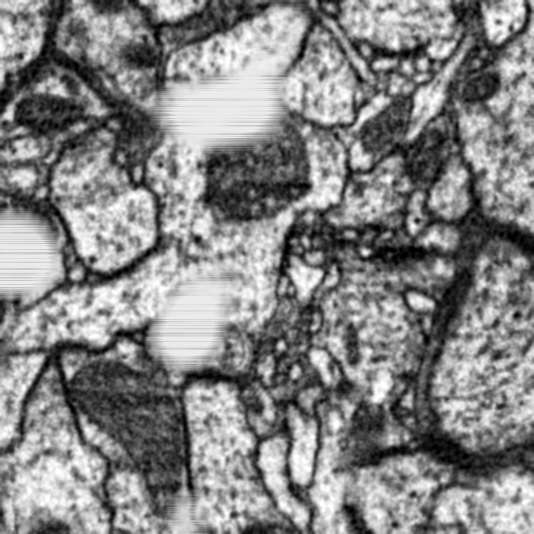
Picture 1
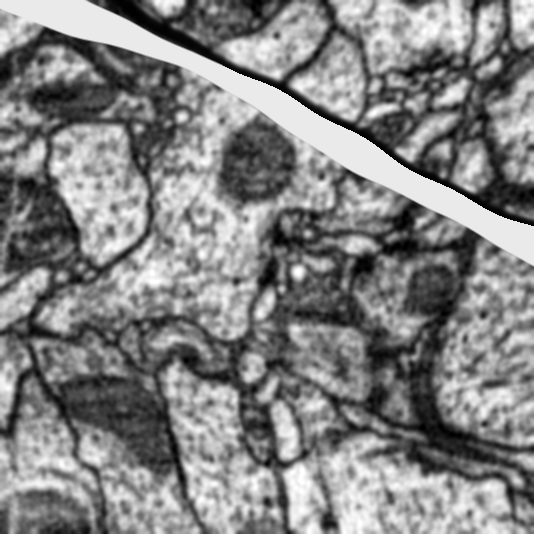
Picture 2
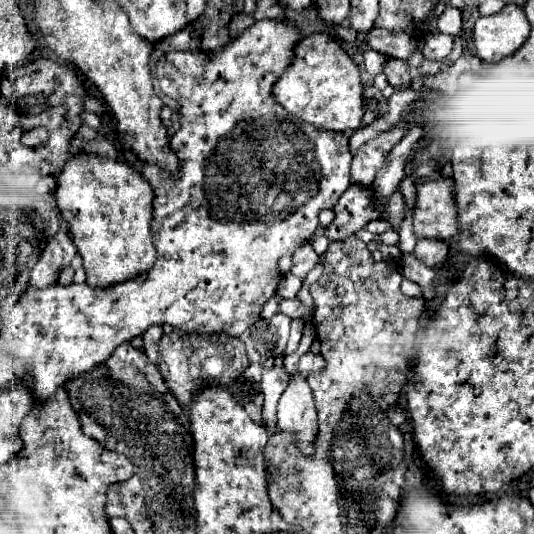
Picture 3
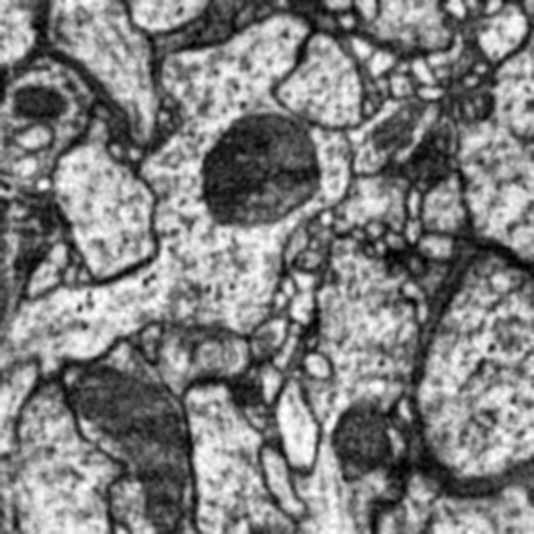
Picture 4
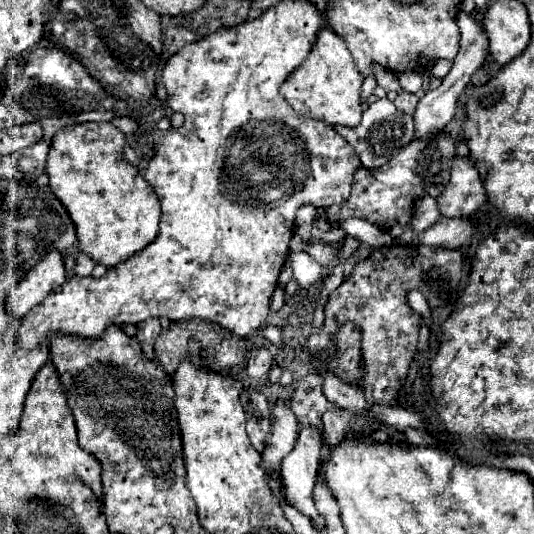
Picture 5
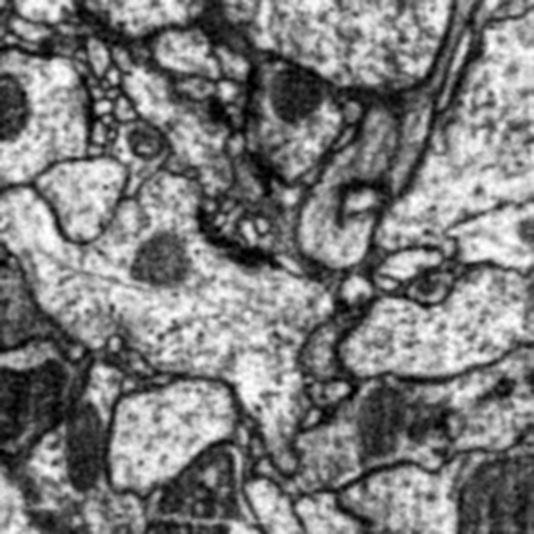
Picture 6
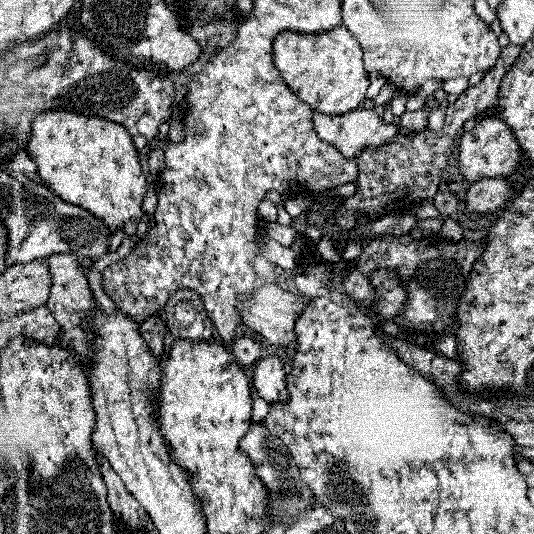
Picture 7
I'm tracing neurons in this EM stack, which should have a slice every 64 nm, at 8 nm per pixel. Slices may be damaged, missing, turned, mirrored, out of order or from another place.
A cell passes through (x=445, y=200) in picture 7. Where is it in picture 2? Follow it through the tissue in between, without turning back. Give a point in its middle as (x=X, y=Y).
(x=438, y=159)

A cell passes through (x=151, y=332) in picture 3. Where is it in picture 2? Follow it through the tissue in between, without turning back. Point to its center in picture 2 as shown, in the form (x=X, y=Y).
(x=130, y=341)

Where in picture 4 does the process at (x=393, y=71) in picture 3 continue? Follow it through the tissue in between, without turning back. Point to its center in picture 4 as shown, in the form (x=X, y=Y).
(x=401, y=86)

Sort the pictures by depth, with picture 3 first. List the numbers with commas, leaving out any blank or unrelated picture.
3, 4, 1, 5, 2, 6, 7

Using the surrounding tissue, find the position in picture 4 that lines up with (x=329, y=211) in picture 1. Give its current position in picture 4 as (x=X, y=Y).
(x=335, y=208)

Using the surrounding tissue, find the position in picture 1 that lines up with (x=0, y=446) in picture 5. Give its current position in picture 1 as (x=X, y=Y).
(x=3, y=448)

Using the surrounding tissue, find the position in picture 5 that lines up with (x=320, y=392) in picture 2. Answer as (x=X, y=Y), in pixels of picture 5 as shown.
(x=317, y=381)

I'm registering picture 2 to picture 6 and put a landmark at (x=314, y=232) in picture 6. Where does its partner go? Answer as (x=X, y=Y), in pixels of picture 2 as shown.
(x=304, y=322)

